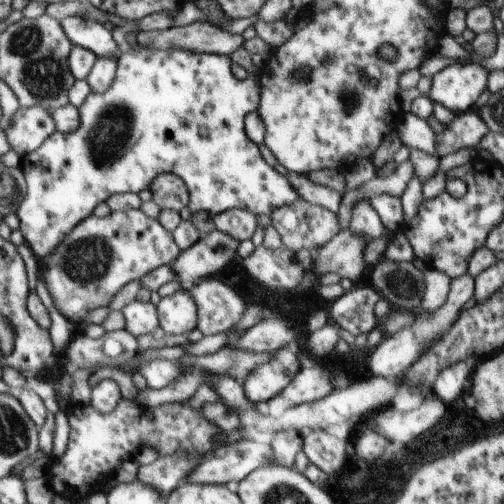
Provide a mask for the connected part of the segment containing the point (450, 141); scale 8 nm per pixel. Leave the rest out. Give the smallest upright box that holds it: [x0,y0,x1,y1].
[435,112,490,157]

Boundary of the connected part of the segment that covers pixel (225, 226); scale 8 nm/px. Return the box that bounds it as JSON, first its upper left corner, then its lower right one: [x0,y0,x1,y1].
[212,209,258,243]

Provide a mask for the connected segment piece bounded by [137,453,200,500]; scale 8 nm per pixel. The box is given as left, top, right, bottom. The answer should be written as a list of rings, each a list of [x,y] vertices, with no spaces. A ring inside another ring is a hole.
[[[186,454],[158,457],[151,465],[140,466],[137,480],[156,489],[162,500],[178,486],[184,483],[187,474],[200,462],[199,457],[188,457]]]

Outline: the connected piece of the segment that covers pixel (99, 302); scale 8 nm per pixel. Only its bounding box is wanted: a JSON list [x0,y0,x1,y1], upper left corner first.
[39,209,182,324]

